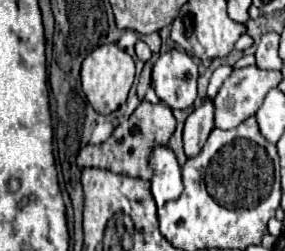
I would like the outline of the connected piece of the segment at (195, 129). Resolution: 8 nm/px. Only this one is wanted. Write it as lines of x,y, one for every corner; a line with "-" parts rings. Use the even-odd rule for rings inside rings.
203,98
203,102
187,116
183,126
183,146
187,156
197,156
203,148
209,132
213,130
213,100

